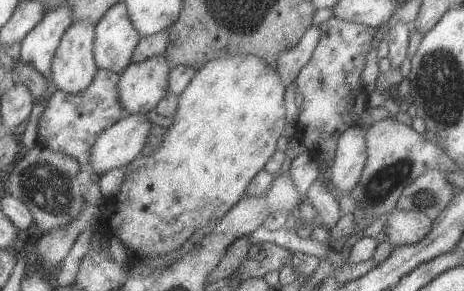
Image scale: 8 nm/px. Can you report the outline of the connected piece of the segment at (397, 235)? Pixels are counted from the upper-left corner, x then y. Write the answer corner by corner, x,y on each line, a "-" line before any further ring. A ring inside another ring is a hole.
394,209
385,217
385,233
393,247
414,245
427,237
432,229
432,219
420,211

